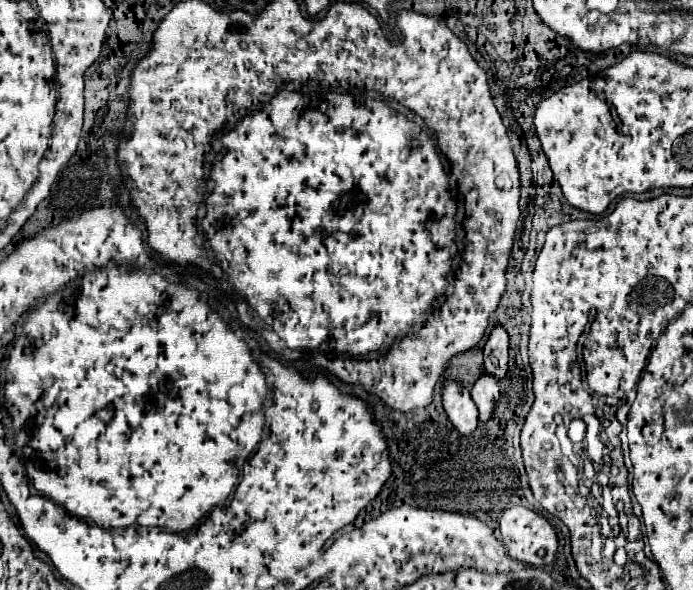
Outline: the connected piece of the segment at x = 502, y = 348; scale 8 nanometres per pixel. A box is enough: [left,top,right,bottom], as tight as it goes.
[484,325,508,379]

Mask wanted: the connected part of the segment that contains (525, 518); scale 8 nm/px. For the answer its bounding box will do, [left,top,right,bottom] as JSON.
[500,507,558,567]

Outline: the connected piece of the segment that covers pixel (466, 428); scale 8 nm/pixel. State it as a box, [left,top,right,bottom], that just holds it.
[442,381,478,435]

